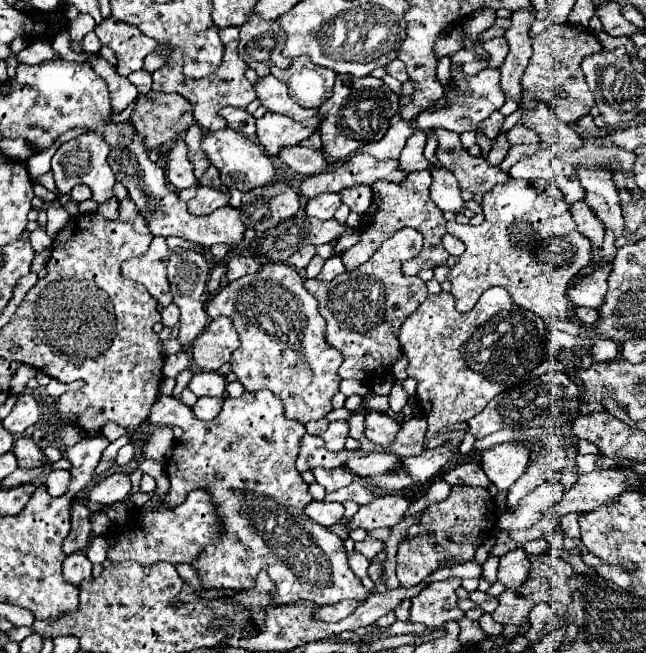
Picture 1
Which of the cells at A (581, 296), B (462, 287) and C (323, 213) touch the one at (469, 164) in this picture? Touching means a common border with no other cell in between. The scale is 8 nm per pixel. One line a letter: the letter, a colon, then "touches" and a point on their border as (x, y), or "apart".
A: apart
B: touches (494, 186)
C: apart

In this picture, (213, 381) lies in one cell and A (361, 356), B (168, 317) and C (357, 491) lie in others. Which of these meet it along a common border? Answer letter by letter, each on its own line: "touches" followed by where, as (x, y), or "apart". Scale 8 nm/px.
A: apart
B: apart
C: apart

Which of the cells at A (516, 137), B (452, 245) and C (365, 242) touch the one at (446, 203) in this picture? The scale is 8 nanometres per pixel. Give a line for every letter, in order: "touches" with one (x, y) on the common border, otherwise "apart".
A: apart
B: apart
C: touches (429, 193)

